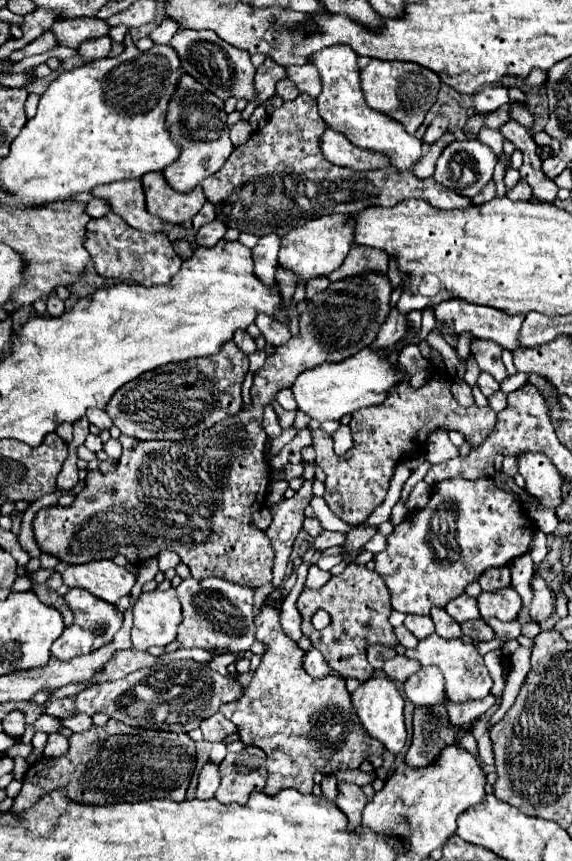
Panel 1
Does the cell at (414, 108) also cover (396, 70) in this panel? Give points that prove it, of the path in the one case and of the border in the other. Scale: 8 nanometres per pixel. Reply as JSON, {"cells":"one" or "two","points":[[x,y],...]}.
{"cells":"one","points":[[410,88]]}

